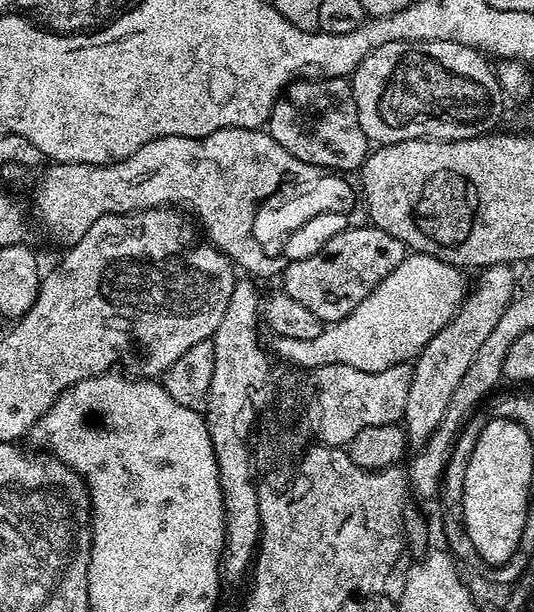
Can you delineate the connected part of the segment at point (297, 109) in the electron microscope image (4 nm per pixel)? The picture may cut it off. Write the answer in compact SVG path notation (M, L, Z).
M344 77L295 79L286 86L285 95L278 98L270 112L268 132L296 159L318 165L324 171L361 170L371 152L372 143L360 127L356 111L354 86Z

